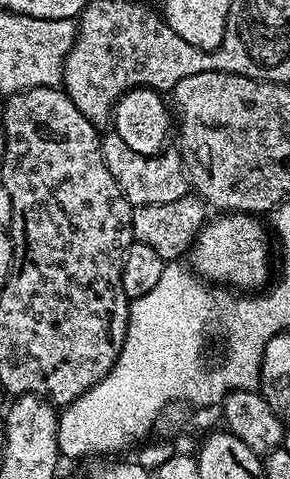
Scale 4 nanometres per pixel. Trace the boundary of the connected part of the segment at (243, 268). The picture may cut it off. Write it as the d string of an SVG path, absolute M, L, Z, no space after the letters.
M231 212L217 218L219 220L211 219L203 224L194 239L188 253L189 267L215 286L229 286L234 290L261 289L272 276L270 248L266 245L266 232L258 221L261 219L245 212Z

